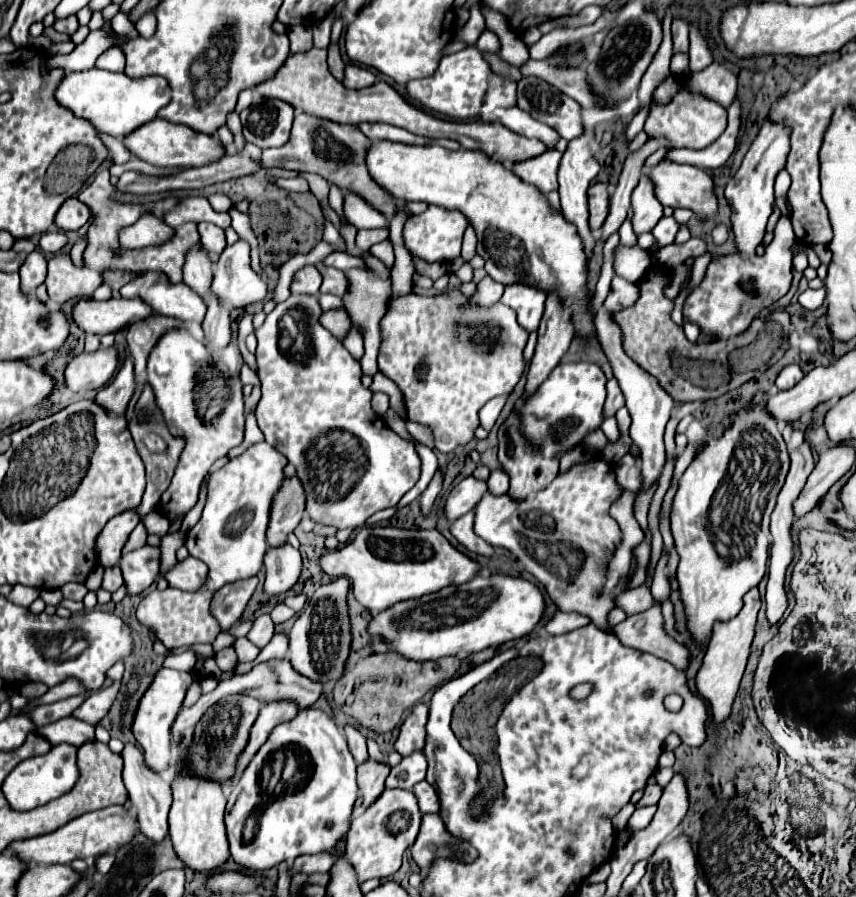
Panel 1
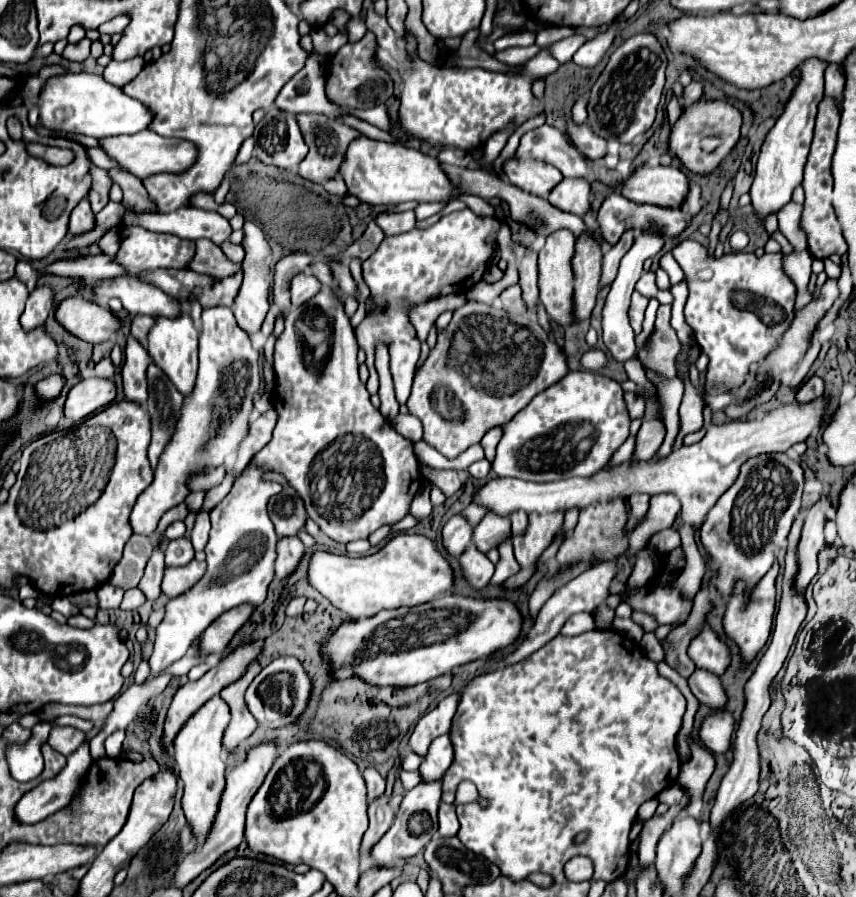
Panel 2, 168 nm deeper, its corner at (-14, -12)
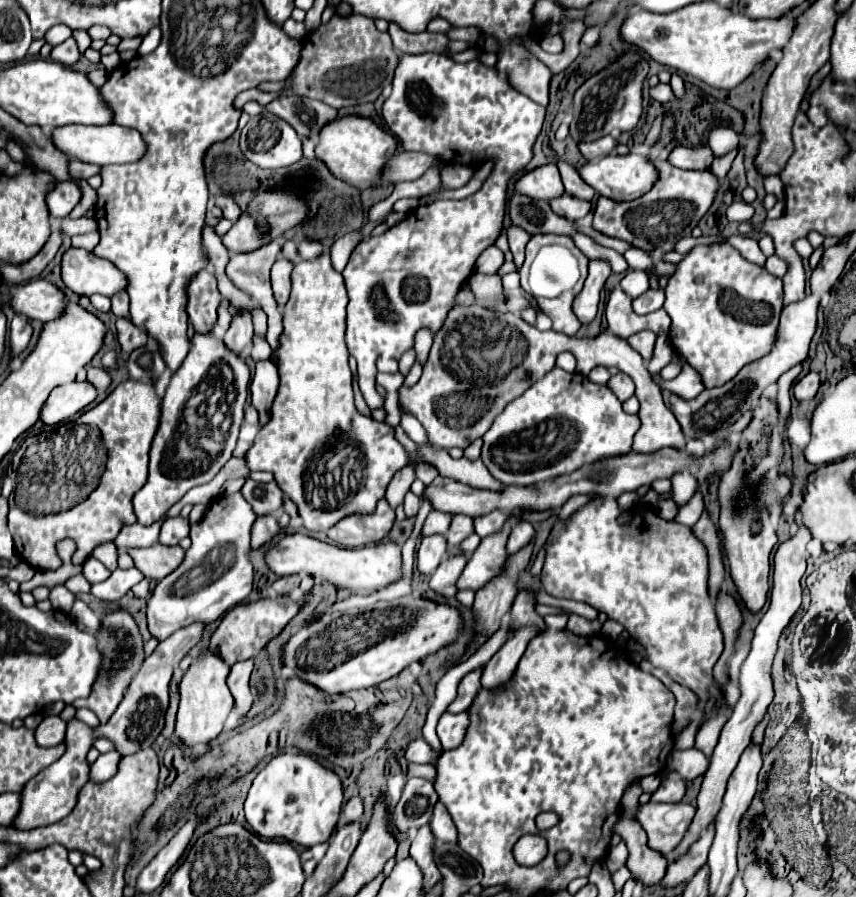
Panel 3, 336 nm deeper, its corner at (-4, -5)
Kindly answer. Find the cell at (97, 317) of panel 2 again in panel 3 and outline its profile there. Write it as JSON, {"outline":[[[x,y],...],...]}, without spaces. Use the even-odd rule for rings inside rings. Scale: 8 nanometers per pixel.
{"outline":[[[43,279],[9,287],[9,303],[13,311],[17,315],[37,319],[41,323],[59,317],[61,309],[65,307],[65,301],[67,301],[65,293]]]}

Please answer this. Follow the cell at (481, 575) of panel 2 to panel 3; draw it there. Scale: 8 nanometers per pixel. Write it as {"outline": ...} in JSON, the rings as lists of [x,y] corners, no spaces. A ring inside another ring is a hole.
{"outline":[[[453,555],[447,557],[437,571],[431,575],[429,579],[429,587],[439,593],[443,599],[451,599],[455,597],[457,589],[455,589],[455,581],[461,575],[461,569],[465,567],[465,555]]]}

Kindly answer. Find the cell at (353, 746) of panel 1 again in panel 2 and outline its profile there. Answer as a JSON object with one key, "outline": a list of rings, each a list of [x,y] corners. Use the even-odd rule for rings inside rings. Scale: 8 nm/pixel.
{"outline":[[[371,766],[365,768],[363,776],[365,776],[365,782],[367,782],[367,796],[369,796],[369,800],[373,800],[375,796],[385,792],[385,778],[375,768],[371,768]]]}

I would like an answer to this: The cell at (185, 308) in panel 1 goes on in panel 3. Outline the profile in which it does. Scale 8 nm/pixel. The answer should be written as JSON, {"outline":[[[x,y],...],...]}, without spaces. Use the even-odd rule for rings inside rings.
{"outline":[[[75,247],[65,251],[61,257],[61,277],[71,291],[87,297],[93,293],[111,297],[127,287],[125,275],[119,273],[111,261],[97,257],[87,249]]]}

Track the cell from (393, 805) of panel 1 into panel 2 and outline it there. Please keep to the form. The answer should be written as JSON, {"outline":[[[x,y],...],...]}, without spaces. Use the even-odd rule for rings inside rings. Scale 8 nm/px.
{"outline":[[[441,782],[419,784],[409,790],[401,802],[397,818],[387,834],[371,848],[371,860],[375,868],[395,868],[395,862],[403,862],[409,856],[419,854],[437,832],[437,806],[441,802]]]}

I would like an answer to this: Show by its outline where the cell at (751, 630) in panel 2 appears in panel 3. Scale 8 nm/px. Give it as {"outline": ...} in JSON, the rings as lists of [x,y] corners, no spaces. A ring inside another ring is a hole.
{"outline":[[[761,395],[757,405],[753,407],[753,419],[741,433],[739,445],[733,453],[731,467],[721,473],[719,479],[719,503],[721,503],[721,519],[719,529],[723,535],[725,555],[729,559],[731,577],[737,585],[741,599],[747,609],[759,611],[769,595],[769,555],[777,543],[775,529],[769,521],[769,509],[761,499],[753,499],[759,493],[759,487],[769,471],[777,469],[783,457],[783,439],[779,433],[777,421],[777,403],[775,399]]]}

